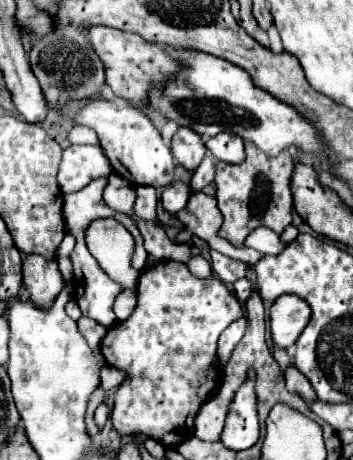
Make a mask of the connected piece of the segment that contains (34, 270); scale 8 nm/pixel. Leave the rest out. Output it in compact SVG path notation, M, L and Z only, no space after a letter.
M23 254L23 284L29 298L33 298L37 306L49 308L55 296L63 290L63 276L57 260L45 260L37 254Z

